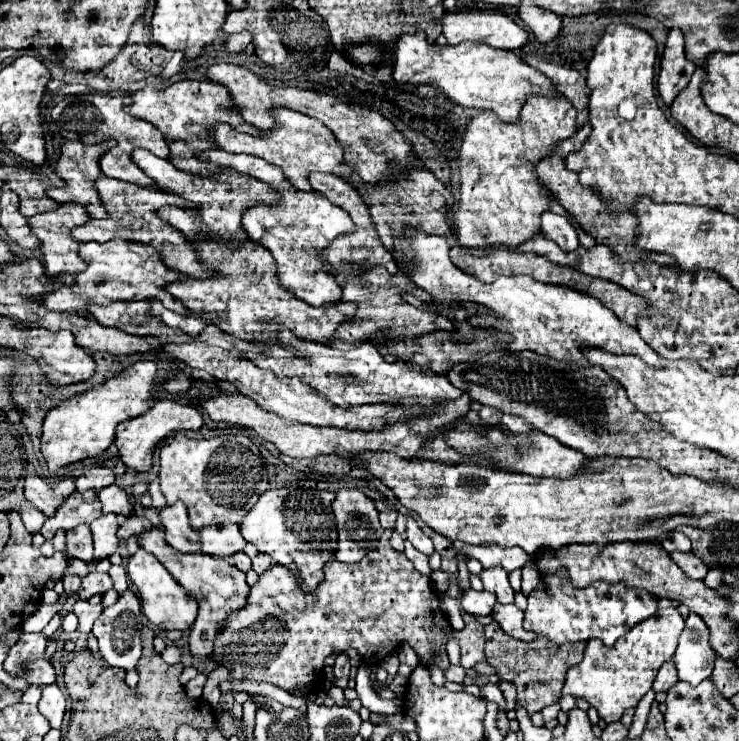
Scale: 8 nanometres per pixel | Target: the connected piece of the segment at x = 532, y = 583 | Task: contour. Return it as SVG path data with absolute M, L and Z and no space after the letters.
M529 560L527 566L523 568L523 594L529 596L531 590L535 590L537 584L539 584L539 574L535 570L535 562Z

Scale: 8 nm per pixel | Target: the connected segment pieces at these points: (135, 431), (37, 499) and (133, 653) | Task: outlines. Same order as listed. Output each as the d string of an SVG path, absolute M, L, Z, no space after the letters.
M159 400L149 412L145 412L143 416L131 418L127 422L121 422L115 430L115 446L119 450L119 458L123 460L125 466L133 468L135 472L147 472L153 466L153 448L171 432L177 430L199 430L203 424L203 416L201 410L193 404L181 406L175 400Z
M39 476L25 478L25 498L33 502L45 516L55 514L59 506L75 492L75 482L59 478L59 482L45 482Z
M129 588L123 594L119 594L119 598L113 606L109 606L101 612L101 616L97 618L97 622L93 626L93 634L99 640L99 650L101 650L101 656L105 658L105 662L109 666L123 668L123 670L135 668L137 660L141 658L141 640L139 640L141 630L143 630L143 614L139 610L139 598Z

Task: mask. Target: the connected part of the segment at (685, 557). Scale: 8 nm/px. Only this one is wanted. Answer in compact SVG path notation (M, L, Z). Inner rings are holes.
M673 552L671 558L675 560L675 564L677 564L687 576L691 576L691 578L695 578L695 580L703 580L705 574L709 572L709 568L707 568L707 566L701 562L701 558L697 558L693 552L687 552L687 554L683 554L683 552Z

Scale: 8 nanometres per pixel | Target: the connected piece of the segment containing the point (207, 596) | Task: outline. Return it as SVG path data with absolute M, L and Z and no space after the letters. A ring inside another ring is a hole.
M161 528L145 530L137 538L139 538L141 548L145 548L153 556L157 556L157 560L171 572L171 576L187 592L195 594L195 598L199 602L199 614L189 632L189 648L191 648L191 654L199 660L211 658L213 642L215 642L219 630L223 628L227 614L241 610L247 604L249 584L245 580L245 574L239 568L225 562L223 558L215 558L215 556L207 556L207 554L177 554L177 550L173 550L165 542L165 530L161 530Z

